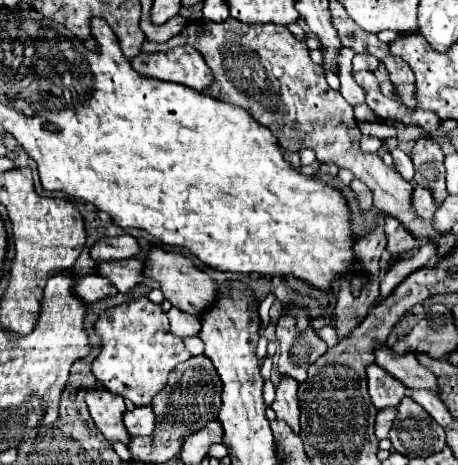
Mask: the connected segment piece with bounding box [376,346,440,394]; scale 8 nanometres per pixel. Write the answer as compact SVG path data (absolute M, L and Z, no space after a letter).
M376 346L376 364L382 366L384 370L388 370L394 378L398 378L404 386L414 388L414 390L430 390L434 394L440 392L438 382L436 382L436 374L428 368L424 368L414 354L406 354L404 358L400 358L398 354L392 354L392 350L388 350L388 346Z

